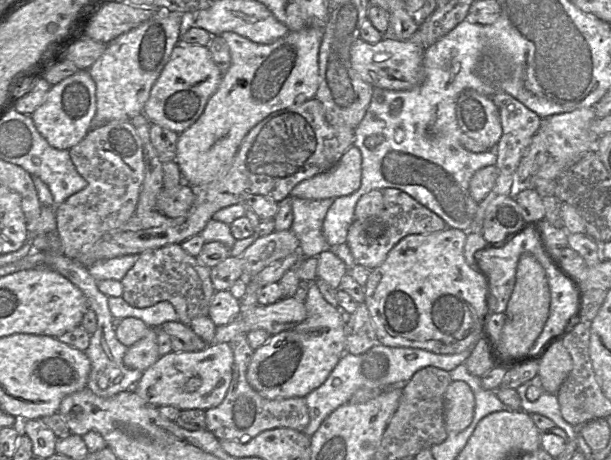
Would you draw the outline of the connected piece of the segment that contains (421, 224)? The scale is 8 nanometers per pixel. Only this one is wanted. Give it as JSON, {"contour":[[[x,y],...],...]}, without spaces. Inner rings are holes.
{"contour":[[[397,188],[380,190],[383,191],[384,195],[383,209],[376,215],[364,219],[355,219],[347,235],[347,244],[351,249],[356,264],[368,269],[380,266],[391,249],[406,236],[441,231],[448,227],[440,216],[406,192]]]}

